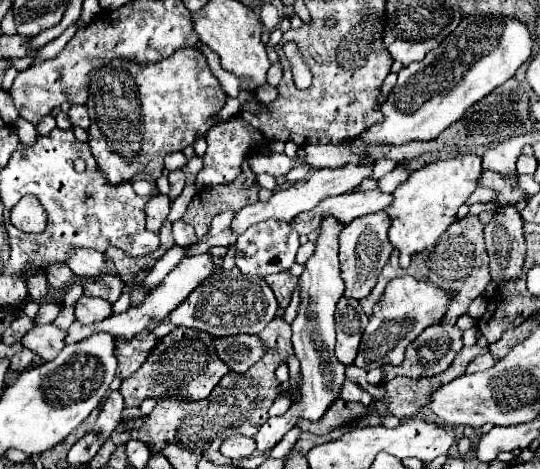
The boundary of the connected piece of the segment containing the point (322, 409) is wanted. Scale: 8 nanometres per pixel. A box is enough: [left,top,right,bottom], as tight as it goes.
[256,218,344,452]

